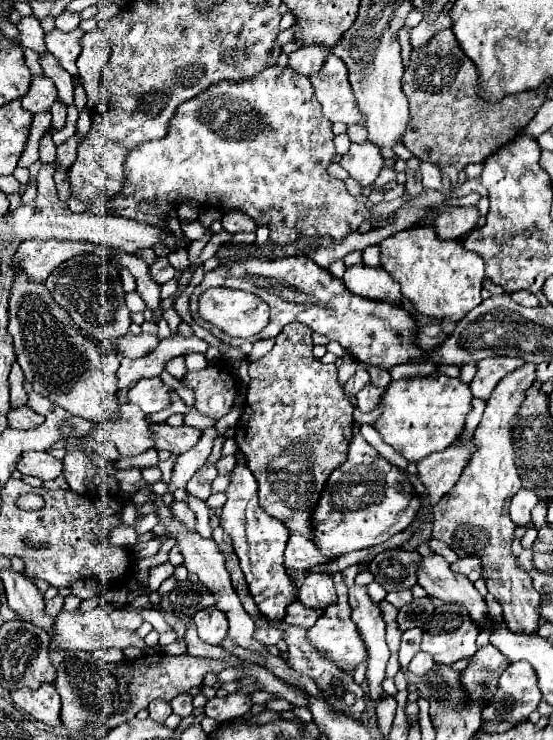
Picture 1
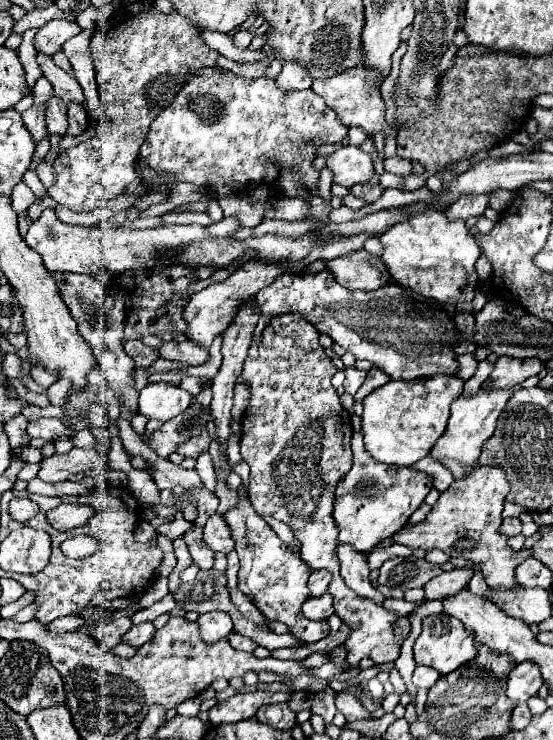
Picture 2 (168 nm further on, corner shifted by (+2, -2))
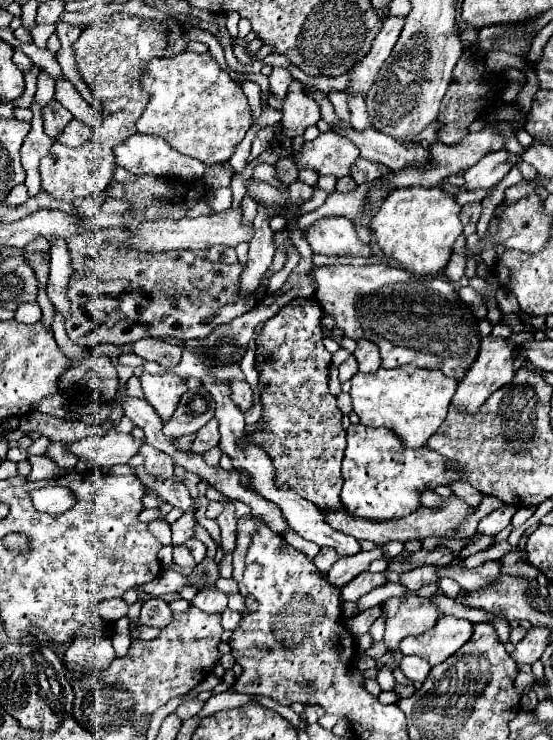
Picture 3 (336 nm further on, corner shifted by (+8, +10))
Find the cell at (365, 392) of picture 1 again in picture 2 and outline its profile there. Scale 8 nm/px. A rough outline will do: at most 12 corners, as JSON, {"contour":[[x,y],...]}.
{"contour":[[374,368],[354,400],[362,402],[370,392],[390,382],[388,374]]}

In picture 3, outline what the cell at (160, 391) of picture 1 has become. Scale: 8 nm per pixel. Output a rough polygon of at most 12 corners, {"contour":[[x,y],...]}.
{"contour":[[142,374],[148,404],[166,422],[188,390],[180,376]]}

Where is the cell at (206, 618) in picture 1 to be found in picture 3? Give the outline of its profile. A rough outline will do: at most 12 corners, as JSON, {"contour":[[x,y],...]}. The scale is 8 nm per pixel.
{"contour":[[218,588],[198,592],[190,604],[206,614],[222,614],[228,598]]}

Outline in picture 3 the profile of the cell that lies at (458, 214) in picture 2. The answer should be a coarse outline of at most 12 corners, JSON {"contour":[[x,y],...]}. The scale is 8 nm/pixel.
{"contour":[[506,148],[464,174],[466,190],[494,188],[518,162]]}

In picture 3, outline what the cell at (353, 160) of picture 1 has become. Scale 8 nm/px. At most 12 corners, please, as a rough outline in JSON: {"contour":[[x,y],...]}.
{"contour":[[330,132],[304,142],[298,168],[344,178],[358,148]]}

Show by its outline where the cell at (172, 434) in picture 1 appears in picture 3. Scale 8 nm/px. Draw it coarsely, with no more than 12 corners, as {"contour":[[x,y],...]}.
{"contour":[[210,420],[206,428],[196,432],[190,450],[206,454],[220,444],[218,420]]}

